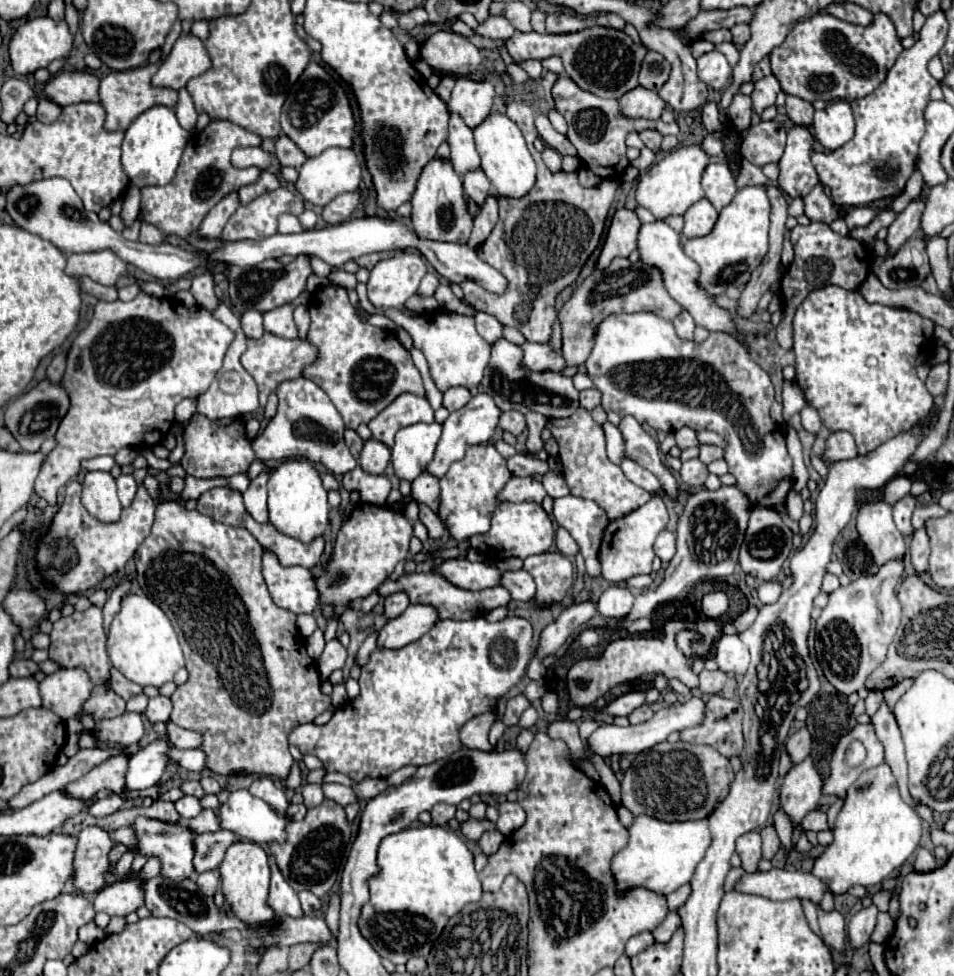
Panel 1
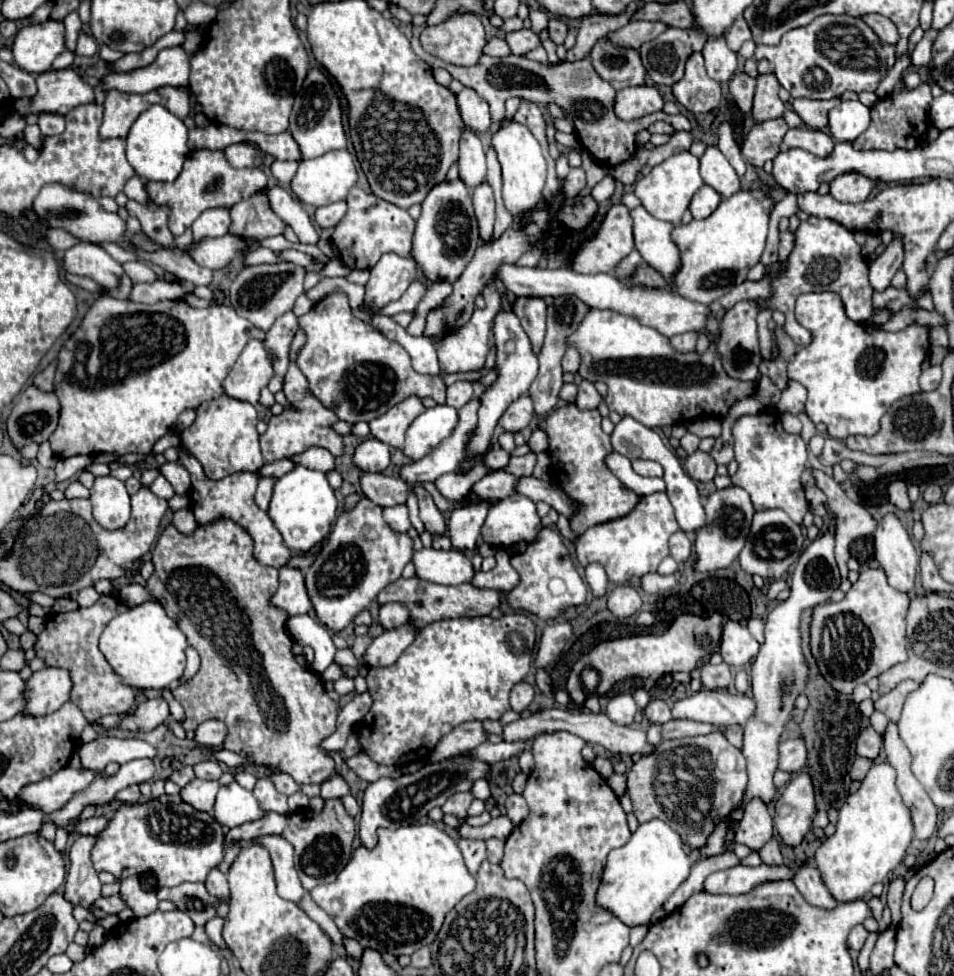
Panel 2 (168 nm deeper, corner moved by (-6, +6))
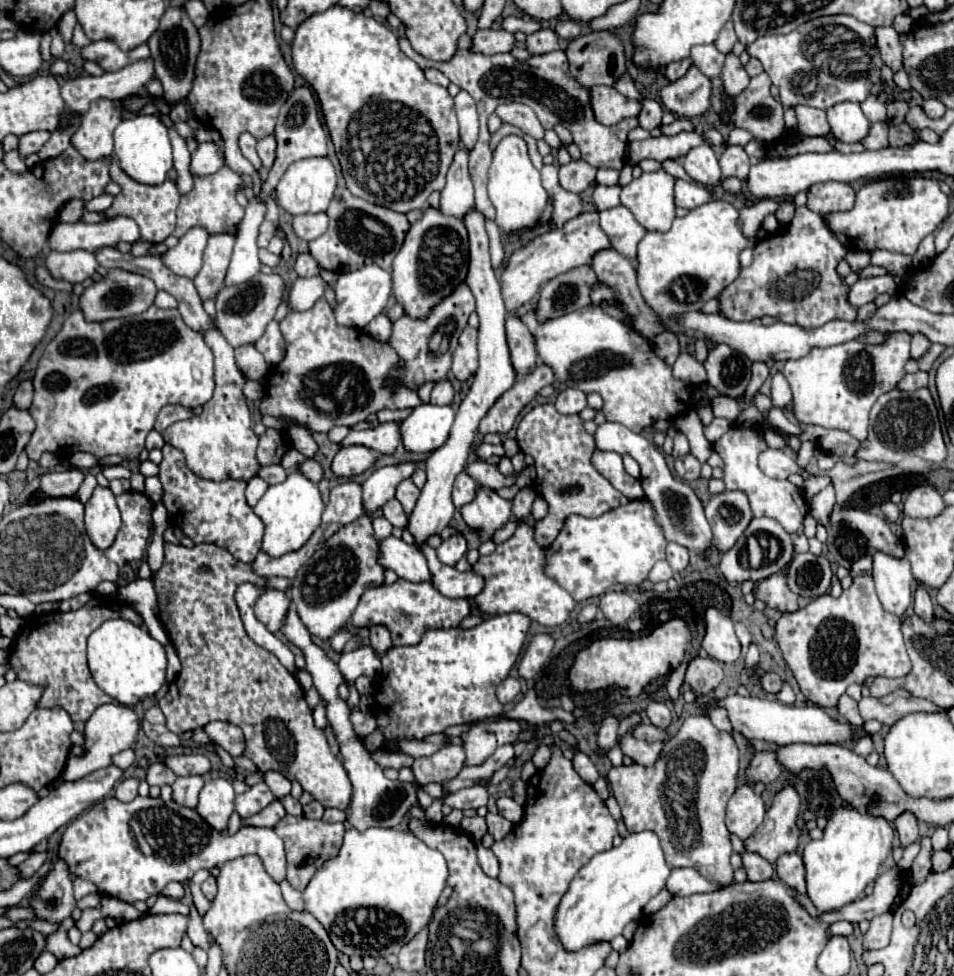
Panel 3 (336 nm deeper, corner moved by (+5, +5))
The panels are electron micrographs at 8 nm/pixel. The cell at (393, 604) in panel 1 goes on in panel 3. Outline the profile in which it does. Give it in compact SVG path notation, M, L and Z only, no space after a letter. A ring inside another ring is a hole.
M374 625L370 627L370 647L374 647L374 653L378 657L386 655L386 651L392 647L390 641L390 631L384 625Z

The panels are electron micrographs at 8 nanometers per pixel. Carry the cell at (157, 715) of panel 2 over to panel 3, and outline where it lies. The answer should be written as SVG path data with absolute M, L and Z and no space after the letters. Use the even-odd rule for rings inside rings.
M106 703L106 705L98 707L94 711L94 715L86 721L84 745L82 745L82 747L86 747L86 755L82 755L82 757L70 755L70 759L66 763L66 769L62 773L62 779L64 781L74 781L74 779L86 777L90 771L96 771L96 769L102 769L102 767L110 767L112 765L112 757L116 753L120 753L120 751L124 751L124 749L134 745L138 729L140 729L140 719L130 707L120 705L120 703Z

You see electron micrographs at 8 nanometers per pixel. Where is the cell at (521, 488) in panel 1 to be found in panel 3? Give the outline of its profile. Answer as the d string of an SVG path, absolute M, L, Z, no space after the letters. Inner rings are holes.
M466 473L458 475L458 479L454 481L454 491L452 491L454 505L460 509L462 505L470 503L476 495L476 489L478 489L478 483L470 475L466 475Z

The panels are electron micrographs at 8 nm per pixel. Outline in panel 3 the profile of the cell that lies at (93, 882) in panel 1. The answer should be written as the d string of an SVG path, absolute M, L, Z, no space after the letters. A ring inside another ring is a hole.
M56 859L54 867L38 885L30 907L34 909L36 919L48 923L62 923L76 907L76 899L72 895L72 879L68 865Z

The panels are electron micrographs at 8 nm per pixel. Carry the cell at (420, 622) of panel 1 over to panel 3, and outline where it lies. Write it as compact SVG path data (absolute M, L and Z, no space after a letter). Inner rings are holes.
M360 647L356 651L342 653L338 667L340 667L340 673L342 673L346 685L354 685L354 681L362 675L378 677L378 671L382 671L380 659L372 651L372 647Z

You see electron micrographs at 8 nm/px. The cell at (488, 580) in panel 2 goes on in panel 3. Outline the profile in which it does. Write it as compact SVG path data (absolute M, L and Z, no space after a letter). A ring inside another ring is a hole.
M428 545L422 547L426 559L428 559L428 567L430 567L430 575L432 575L432 585L442 591L442 595L450 597L450 599L458 599L458 597L476 597L482 587L484 587L484 579L472 571L460 573L454 567L448 567L444 563L438 561L436 551Z

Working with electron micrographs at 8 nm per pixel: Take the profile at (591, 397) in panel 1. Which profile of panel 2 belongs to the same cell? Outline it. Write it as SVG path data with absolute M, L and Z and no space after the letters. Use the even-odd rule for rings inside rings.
M583 380L579 384L579 394L577 394L577 402L575 402L577 408L581 408L581 410L593 410L593 408L599 406L601 400L603 400L601 394L597 392L597 388L591 382Z

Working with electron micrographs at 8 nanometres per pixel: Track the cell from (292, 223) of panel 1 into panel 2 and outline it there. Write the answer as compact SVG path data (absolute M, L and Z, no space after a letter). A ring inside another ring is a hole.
M266 189L259 190L251 198L241 200L231 208L231 234L263 240L285 232L287 224L271 210L266 192Z

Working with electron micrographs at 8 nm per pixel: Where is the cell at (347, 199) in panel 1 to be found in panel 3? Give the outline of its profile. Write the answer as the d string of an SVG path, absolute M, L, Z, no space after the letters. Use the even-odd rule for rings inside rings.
M326 213L296 215L294 221L292 221L292 225L294 225L294 233L300 239L312 241L312 239L316 239L316 237L320 237L320 235L326 233L326 229L328 229L328 215Z

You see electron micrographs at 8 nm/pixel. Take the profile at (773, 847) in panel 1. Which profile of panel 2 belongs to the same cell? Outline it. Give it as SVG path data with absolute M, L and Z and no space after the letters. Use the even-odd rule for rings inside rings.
M771 838L761 850L759 856L765 864L783 864L783 856L781 856L781 844L777 838Z

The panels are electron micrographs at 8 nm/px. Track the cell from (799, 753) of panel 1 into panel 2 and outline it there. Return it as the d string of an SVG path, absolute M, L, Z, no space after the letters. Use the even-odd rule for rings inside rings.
M791 738L779 746L779 770L799 772L807 762L807 750L803 738Z

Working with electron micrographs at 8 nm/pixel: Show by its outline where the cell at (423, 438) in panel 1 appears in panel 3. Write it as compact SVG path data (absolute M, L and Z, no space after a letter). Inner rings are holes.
M420 405L402 421L402 443L408 451L430 453L446 443L454 423L450 405Z

